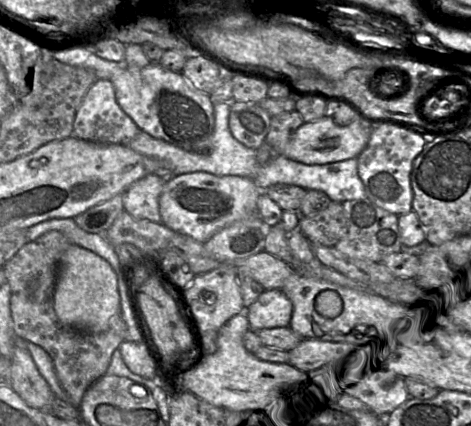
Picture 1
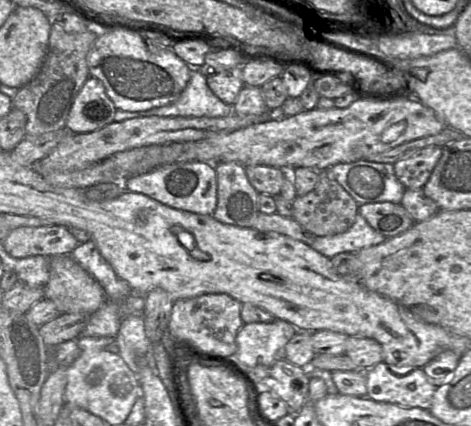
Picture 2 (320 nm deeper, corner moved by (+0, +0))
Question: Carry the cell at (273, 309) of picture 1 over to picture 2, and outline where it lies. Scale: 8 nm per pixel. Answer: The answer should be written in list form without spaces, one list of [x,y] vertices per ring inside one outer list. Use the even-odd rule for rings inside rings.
[[[277,318],[271,322],[243,323],[236,336],[236,353],[230,358],[246,372],[258,365],[271,366],[285,358],[285,346],[297,331],[291,323]]]

